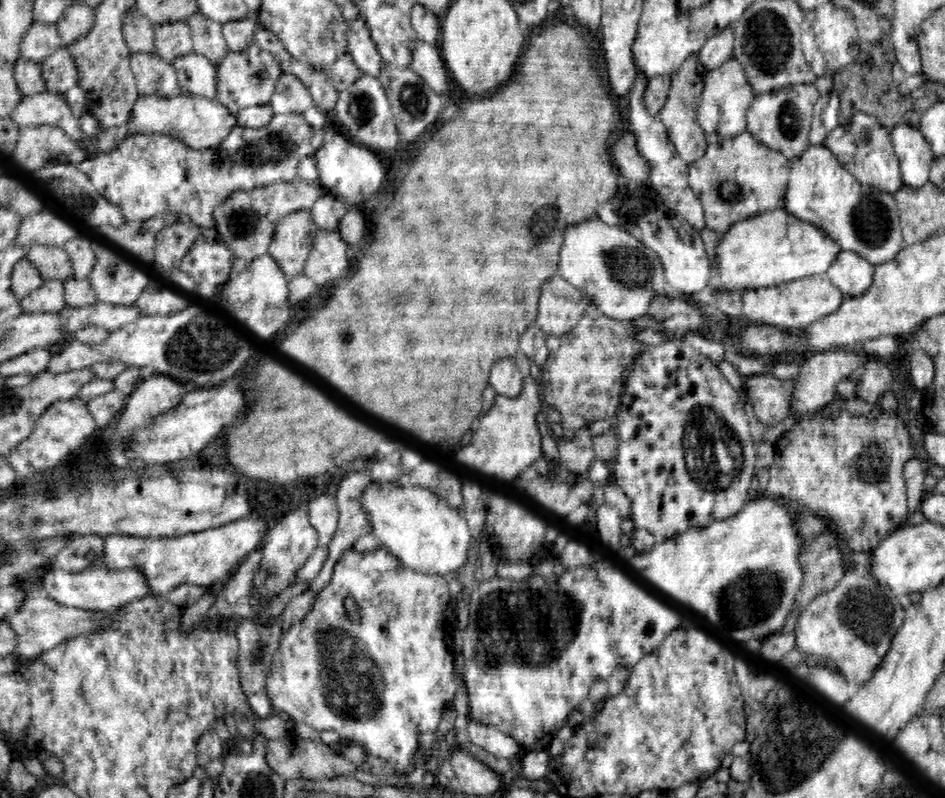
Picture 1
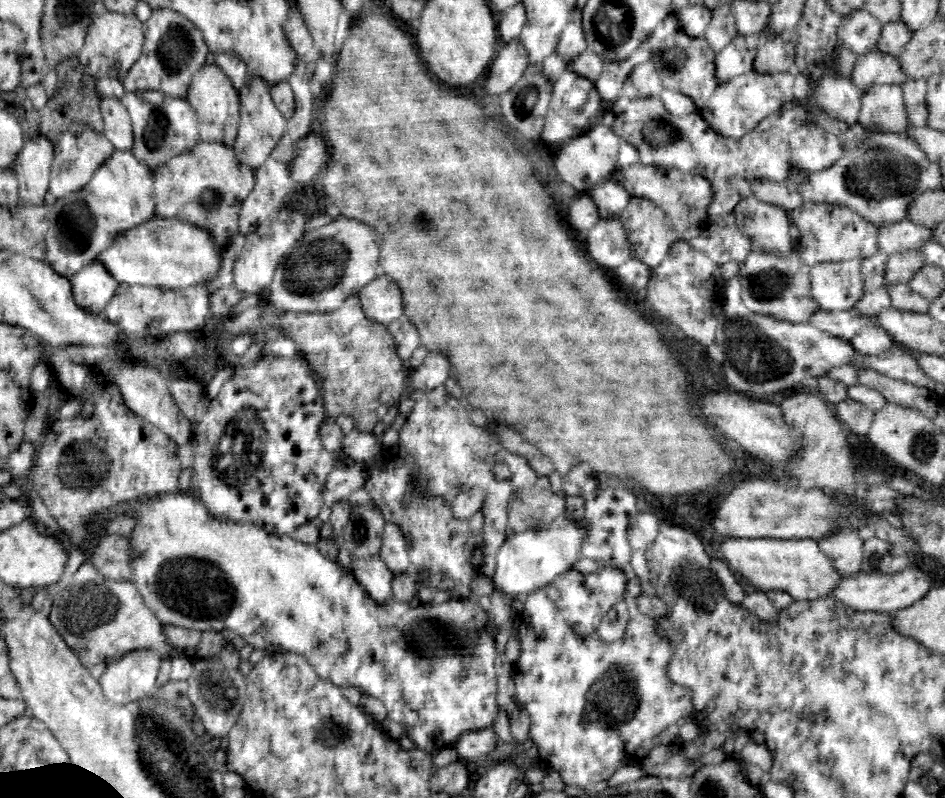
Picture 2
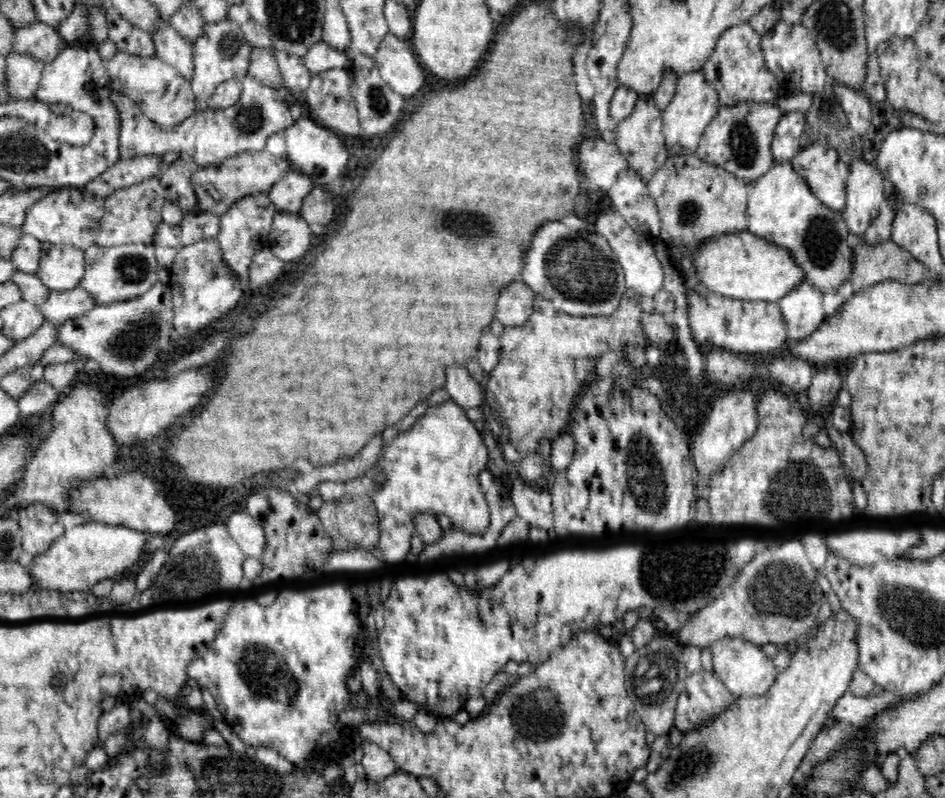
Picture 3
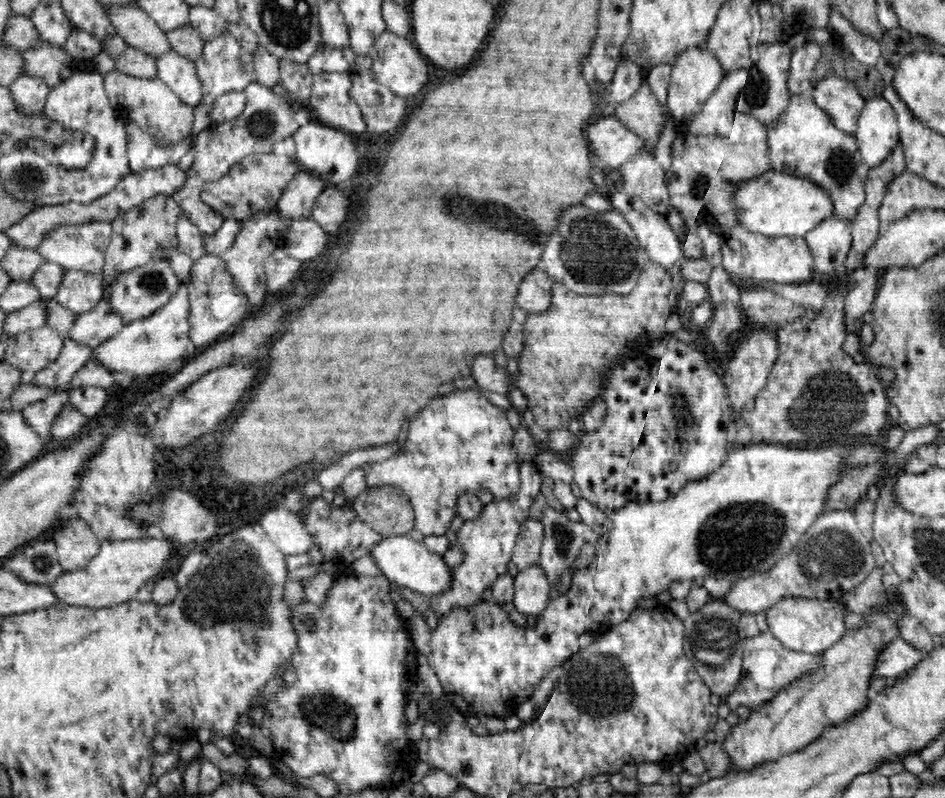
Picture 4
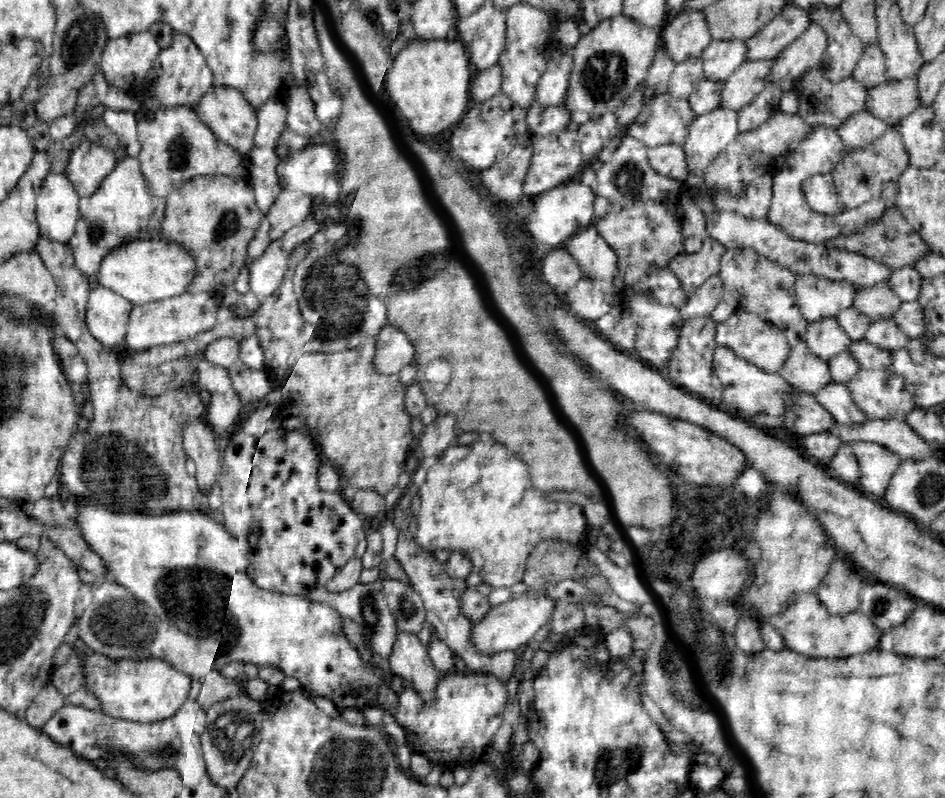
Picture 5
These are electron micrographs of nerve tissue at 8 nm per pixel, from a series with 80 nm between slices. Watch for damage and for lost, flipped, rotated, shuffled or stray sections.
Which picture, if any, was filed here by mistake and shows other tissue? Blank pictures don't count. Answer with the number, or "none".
none

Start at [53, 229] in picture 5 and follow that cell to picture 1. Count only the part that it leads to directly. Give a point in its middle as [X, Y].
[916, 156]

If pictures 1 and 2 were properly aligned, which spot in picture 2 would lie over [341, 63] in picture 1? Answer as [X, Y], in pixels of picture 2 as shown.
[598, 54]

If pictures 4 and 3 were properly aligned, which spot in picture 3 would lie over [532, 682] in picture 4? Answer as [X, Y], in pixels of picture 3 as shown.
[481, 673]

